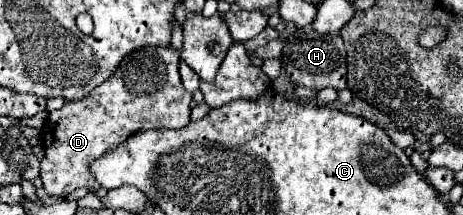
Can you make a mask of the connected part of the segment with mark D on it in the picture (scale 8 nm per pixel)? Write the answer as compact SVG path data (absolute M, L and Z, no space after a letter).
M147 47L131 53L123 65L119 65L119 71L109 77L103 85L91 91L89 97L81 101L65 101L63 109L51 111L45 125L43 125L43 145L45 145L45 159L41 161L41 179L43 179L43 189L53 195L55 199L67 197L71 191L79 187L89 187L89 189L99 189L95 185L95 177L89 173L89 163L115 145L119 141L125 141L127 137L135 135L137 131L147 131L147 129L179 129L189 123L189 107L191 93L183 87L181 77L179 77L179 53L173 51L171 47Z

